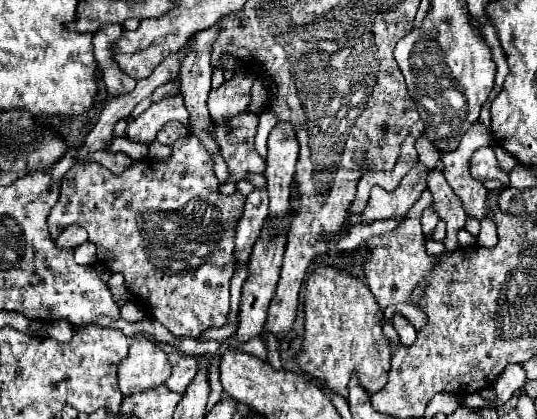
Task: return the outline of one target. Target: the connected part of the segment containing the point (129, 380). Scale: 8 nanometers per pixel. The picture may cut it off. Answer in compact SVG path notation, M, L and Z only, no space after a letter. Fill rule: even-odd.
M132 339L128 357L118 365L118 383L124 397L162 385L172 373L166 353L150 339Z

